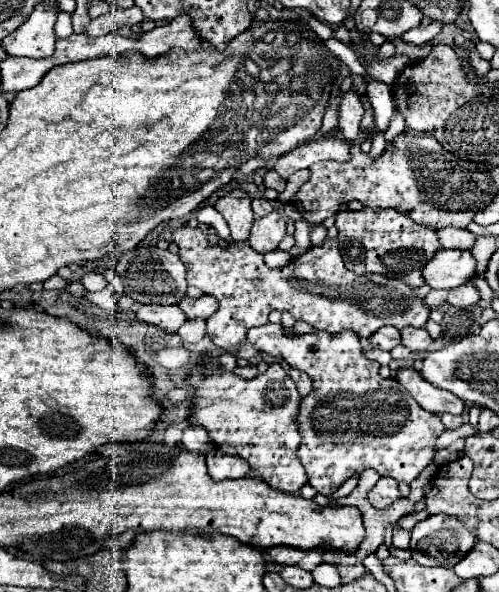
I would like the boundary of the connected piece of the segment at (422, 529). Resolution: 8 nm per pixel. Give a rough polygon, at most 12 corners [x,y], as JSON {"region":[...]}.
{"region":[[456,517],[418,521],[416,563],[452,567],[478,543]]}

